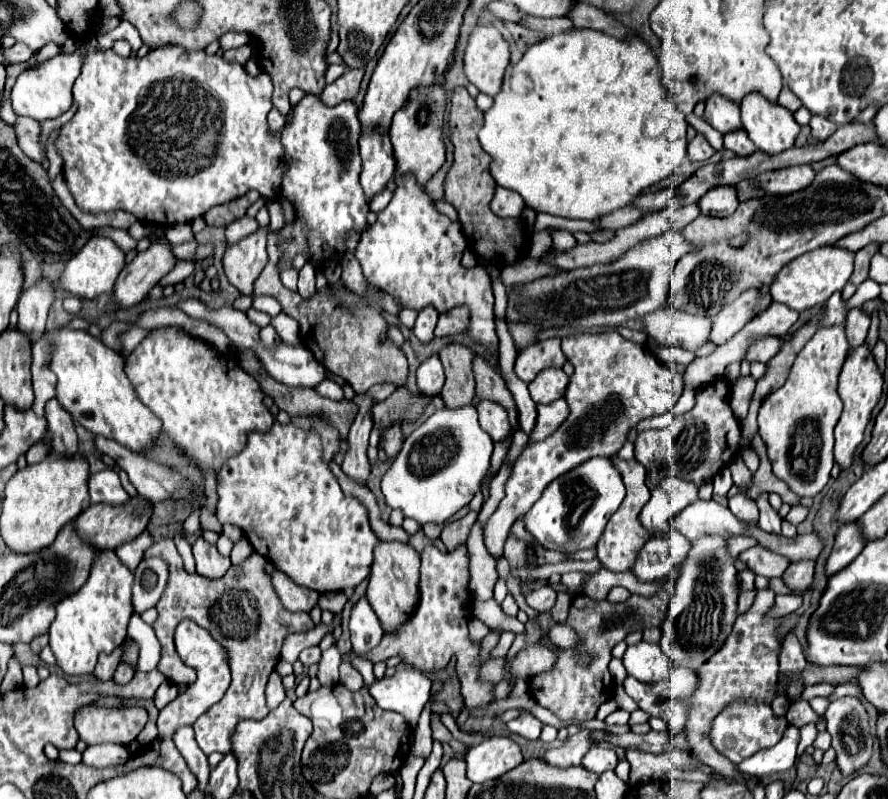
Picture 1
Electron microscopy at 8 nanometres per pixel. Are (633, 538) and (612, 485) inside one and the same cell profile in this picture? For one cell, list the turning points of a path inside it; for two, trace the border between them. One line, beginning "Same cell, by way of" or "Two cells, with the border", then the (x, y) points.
Two cells, with the border (596, 546), (609, 519), (612, 519), (612, 516), (617, 512), (626, 495), (626, 487), (621, 477), (622, 473), (615, 467), (612, 458)

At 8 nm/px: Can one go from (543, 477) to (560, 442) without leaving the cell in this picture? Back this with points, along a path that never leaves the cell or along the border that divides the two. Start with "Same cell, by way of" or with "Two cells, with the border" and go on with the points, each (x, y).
Same cell, by way of (552, 460)

